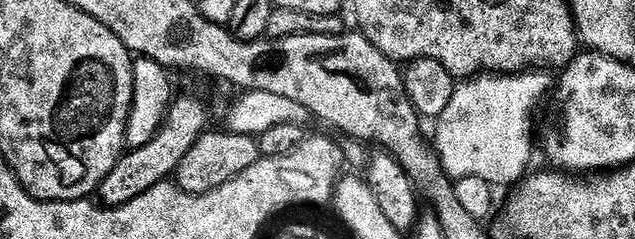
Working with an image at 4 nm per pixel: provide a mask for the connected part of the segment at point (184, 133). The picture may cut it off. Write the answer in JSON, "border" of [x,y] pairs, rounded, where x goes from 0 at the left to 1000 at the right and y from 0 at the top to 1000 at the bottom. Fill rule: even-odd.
{"border":[[[288,402],[283,418],[280,406],[263,456],[263,498],[241,594],[205,623],[189,653],[178,711],[172,711],[172,728],[156,766],[154,833],[170,870],[197,862],[209,845],[209,828],[228,812],[228,795],[241,795],[241,778],[274,741],[285,695],[285,661],[304,628],[304,611],[328,536],[324,444],[307,402]]]}

